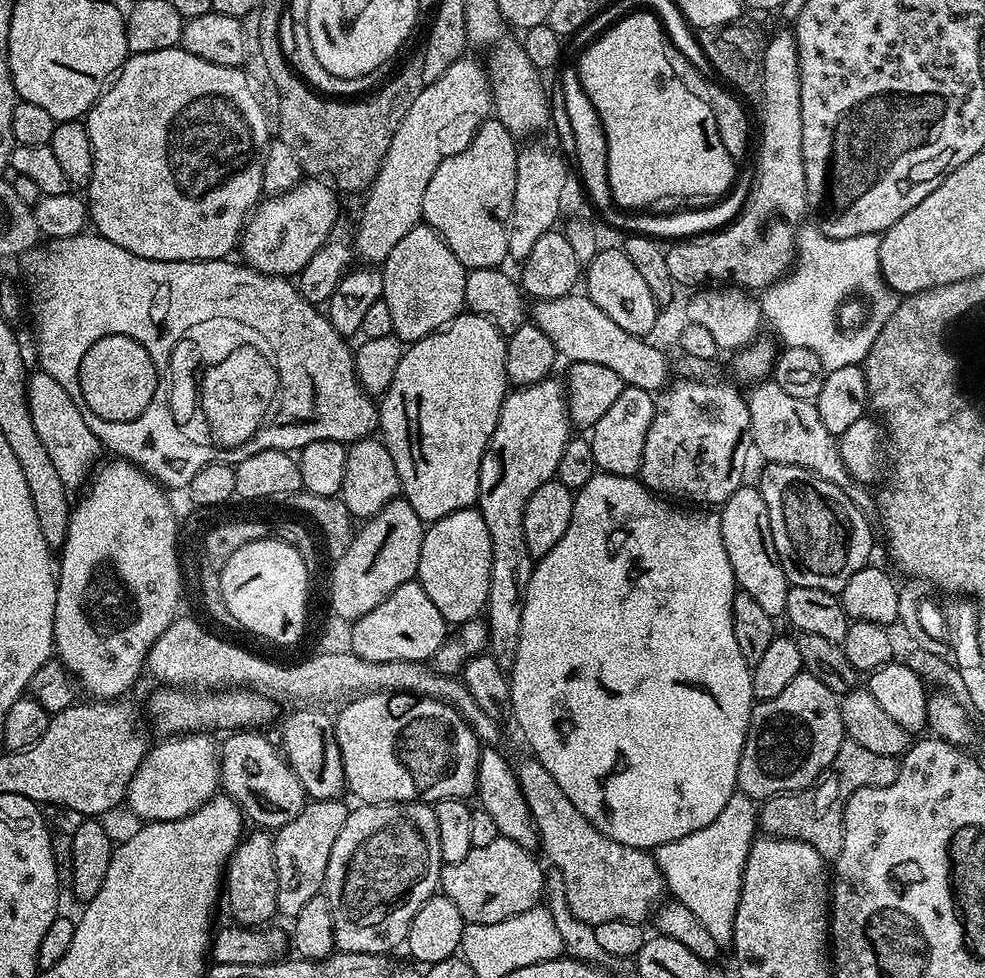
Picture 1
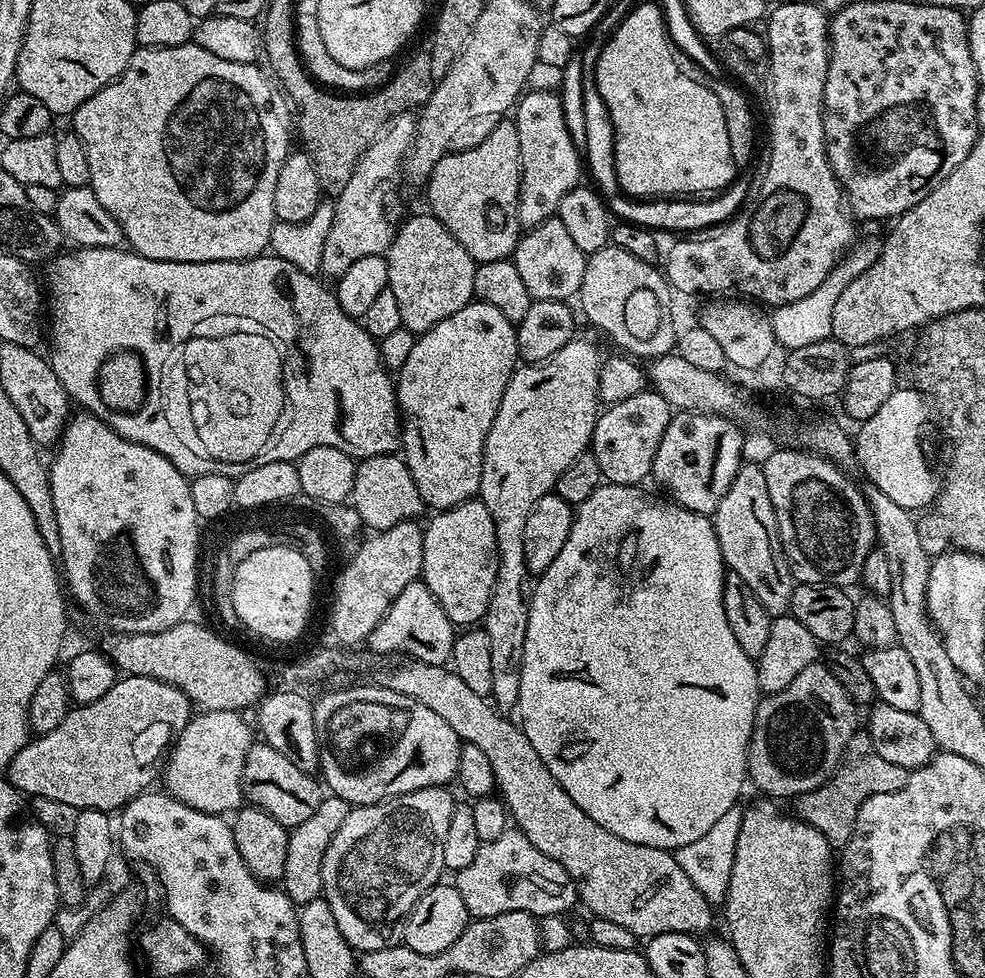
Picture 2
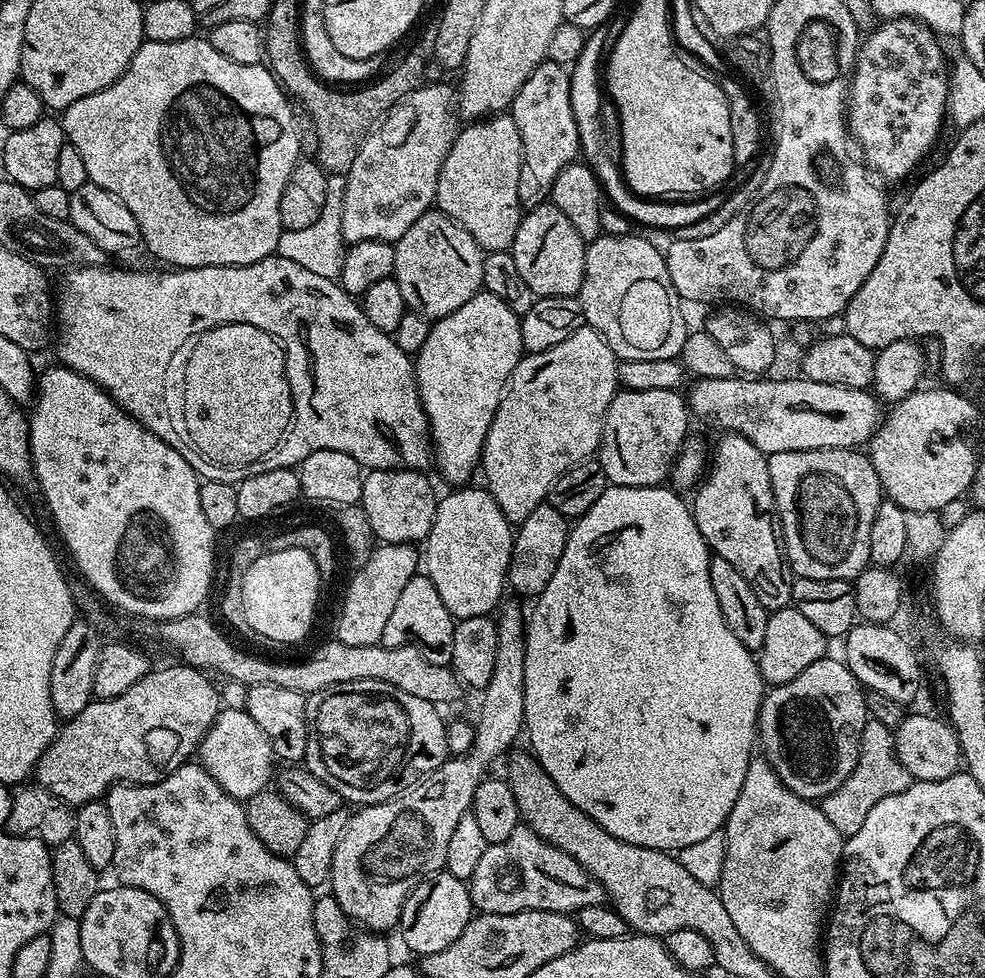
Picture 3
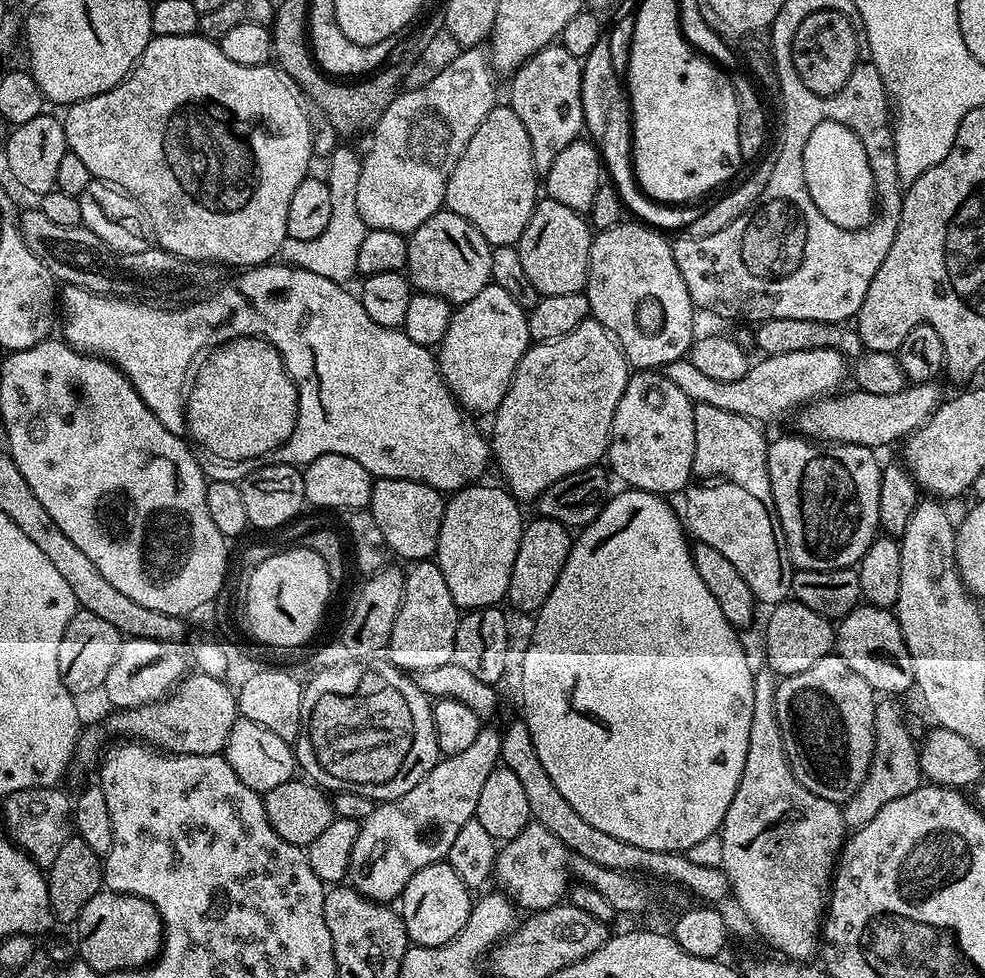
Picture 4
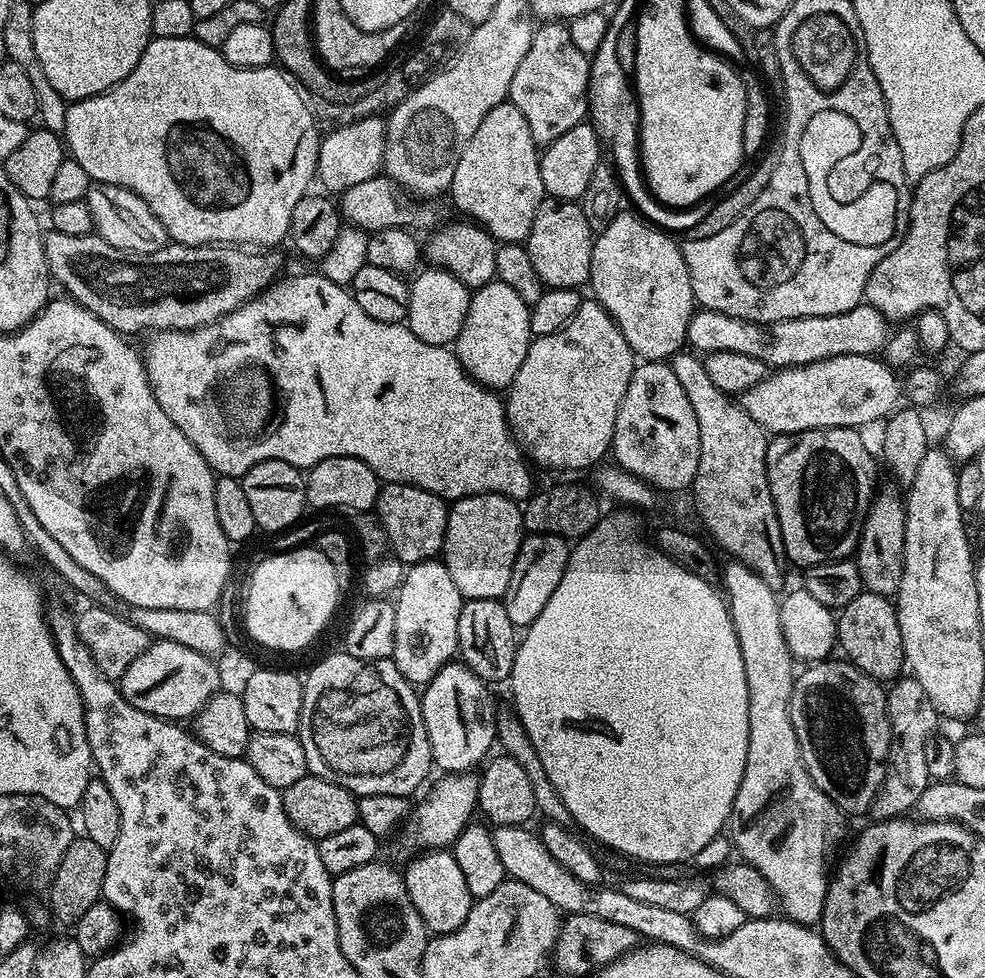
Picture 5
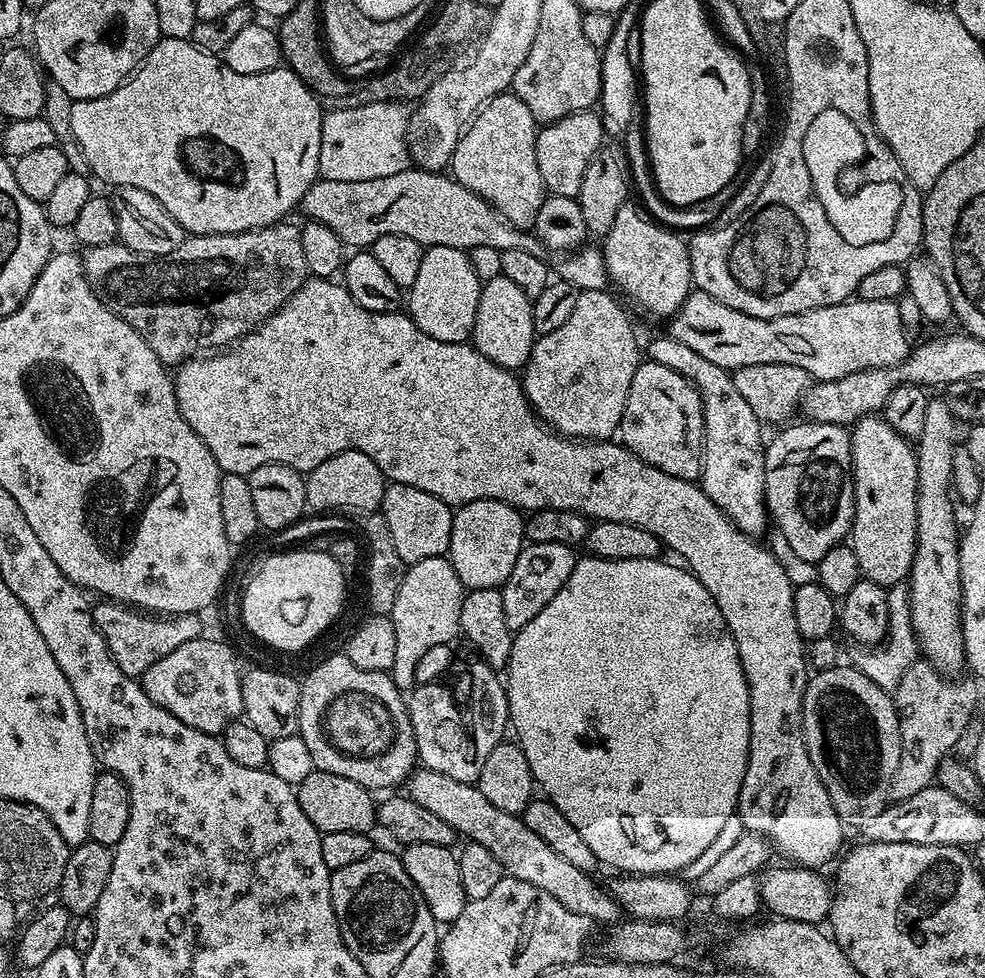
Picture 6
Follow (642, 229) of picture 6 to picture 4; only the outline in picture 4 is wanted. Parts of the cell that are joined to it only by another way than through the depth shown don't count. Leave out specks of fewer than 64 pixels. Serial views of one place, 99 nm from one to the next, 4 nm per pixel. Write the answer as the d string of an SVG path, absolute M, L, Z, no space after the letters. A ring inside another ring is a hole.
M643 222L628 223L615 224L610 230L596 232L592 237L586 285L588 311L591 319L597 320L616 339L633 369L660 370L664 365L689 355L694 339L694 305L686 290L686 282L682 282L682 274L678 274L669 237Z

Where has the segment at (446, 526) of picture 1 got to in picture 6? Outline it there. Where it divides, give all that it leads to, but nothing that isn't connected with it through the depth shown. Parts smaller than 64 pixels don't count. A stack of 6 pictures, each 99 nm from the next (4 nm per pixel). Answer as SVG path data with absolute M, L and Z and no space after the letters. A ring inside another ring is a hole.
M479 500L455 509L446 558L454 566L454 574L458 574L465 589L503 589L526 543L524 521L521 509L497 500Z

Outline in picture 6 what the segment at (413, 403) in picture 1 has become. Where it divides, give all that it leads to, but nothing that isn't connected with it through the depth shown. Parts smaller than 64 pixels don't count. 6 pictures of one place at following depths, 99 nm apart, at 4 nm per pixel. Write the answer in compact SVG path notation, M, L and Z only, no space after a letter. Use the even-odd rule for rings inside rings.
M503 274L483 281L478 298L478 318L474 318L474 330L470 337L471 347L497 368L520 370L530 358L532 342L536 337L532 301L522 294L522 289Z

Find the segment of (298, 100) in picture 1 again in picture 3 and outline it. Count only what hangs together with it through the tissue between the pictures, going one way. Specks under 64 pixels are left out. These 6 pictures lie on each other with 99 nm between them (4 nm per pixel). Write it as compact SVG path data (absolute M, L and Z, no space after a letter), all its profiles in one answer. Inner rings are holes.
M265 23L263 29L267 67L279 80L285 93L292 98L297 96L300 99L299 107L308 111L310 118L314 118L314 126L318 130L318 150L315 159L329 174L347 174L354 158L358 158L362 142L371 134L372 129L396 107L398 101L425 83L424 71L428 68L428 59L433 59L436 41L435 27L429 26L421 34L420 41L413 46L412 52L405 54L404 61L393 72L385 71L375 82L368 82L348 91L321 80L313 72L304 56L300 28L272 28Z

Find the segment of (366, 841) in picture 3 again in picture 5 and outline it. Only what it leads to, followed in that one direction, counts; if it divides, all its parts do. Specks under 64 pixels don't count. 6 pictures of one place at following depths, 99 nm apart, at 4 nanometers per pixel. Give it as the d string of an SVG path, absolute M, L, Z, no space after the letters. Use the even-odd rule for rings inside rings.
M475 771L453 772L439 777L441 780L429 790L420 805L411 809L403 825L404 840L416 850L444 850L458 838L458 834L473 819L477 811L480 777Z

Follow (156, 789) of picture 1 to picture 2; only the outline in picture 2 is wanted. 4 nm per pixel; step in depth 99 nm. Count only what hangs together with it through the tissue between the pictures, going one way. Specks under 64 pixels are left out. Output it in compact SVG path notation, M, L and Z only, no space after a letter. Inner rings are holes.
M226 710L193 715L176 737L162 772L162 784L164 780L169 796L194 810L217 814L235 813L245 803L242 770L254 737L242 717L240 712Z

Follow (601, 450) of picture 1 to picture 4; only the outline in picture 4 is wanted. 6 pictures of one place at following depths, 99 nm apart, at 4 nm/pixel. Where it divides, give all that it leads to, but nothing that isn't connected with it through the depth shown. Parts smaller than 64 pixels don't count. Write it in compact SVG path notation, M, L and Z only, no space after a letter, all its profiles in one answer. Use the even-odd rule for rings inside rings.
M636 370L628 377L628 385L618 398L618 406L614 410L612 437L608 439L606 464L620 480L625 480L628 488L636 488L640 492L655 492L658 496L671 497L671 492L683 493L692 478L694 462L694 405L669 376L660 370Z

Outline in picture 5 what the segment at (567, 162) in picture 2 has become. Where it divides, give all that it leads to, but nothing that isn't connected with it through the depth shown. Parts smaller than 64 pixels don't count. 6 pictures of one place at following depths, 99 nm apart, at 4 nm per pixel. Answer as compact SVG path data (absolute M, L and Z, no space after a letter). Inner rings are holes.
M544 22L533 31L530 50L526 50L526 58L518 62L518 70L514 70L508 100L522 110L522 118L526 118L526 123L530 125L530 134L537 146L546 146L554 142L554 138L566 134L566 130L574 130L574 126L585 123L588 116L589 59L589 56L582 54L582 50L578 50L578 46L574 46L567 23Z

